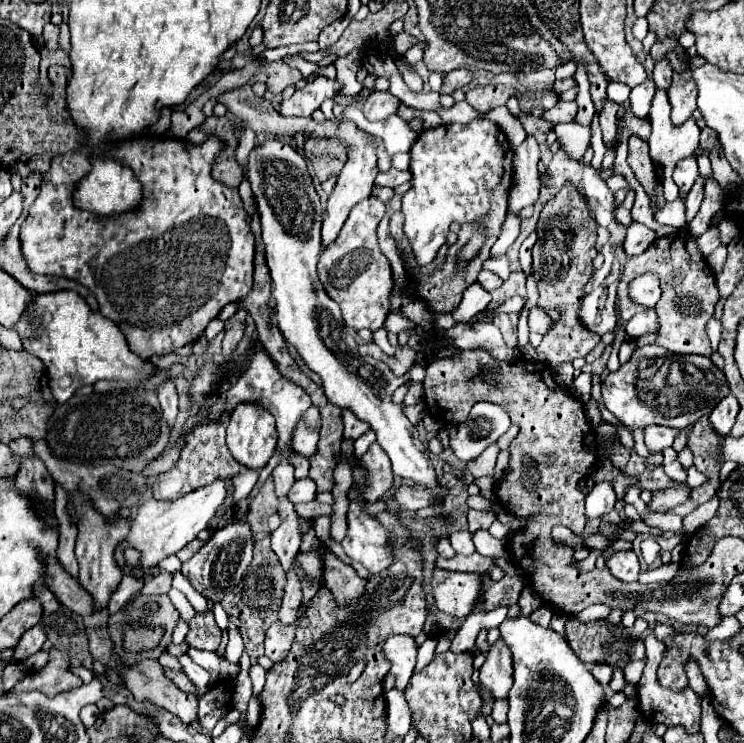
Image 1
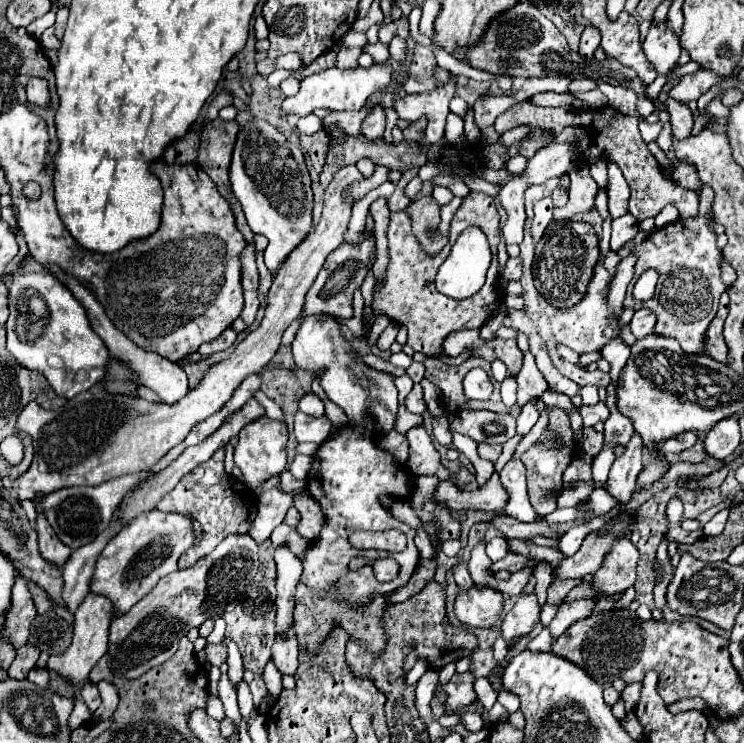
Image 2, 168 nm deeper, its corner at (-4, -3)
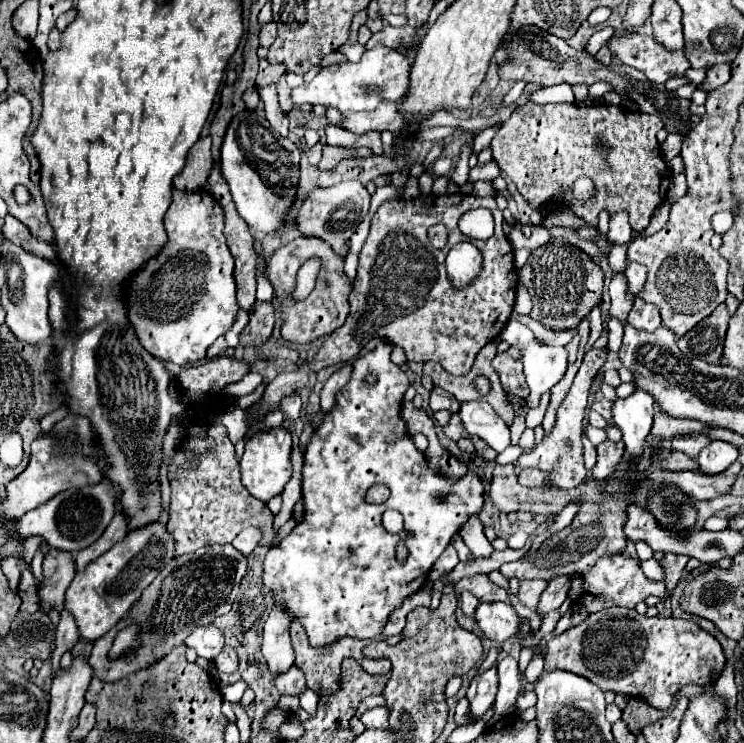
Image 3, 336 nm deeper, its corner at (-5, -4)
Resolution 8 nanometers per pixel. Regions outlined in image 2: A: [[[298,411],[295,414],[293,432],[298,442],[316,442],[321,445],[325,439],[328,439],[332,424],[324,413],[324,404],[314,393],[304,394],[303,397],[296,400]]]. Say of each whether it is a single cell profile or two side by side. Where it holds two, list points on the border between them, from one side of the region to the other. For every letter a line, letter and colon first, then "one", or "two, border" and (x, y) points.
A: two, border (298, 412), (315, 416), (321, 415), (323, 412)

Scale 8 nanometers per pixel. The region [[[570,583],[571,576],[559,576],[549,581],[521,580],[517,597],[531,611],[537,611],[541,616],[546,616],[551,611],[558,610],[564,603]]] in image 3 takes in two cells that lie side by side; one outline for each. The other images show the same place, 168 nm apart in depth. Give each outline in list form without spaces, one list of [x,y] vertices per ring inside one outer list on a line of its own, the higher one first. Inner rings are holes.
[[[559,576],[549,580],[548,586],[540,594],[540,601],[537,604],[537,612],[546,616],[551,611],[560,608],[567,597],[570,589],[571,576]]]
[[[543,579],[521,580],[520,591],[518,591],[518,599],[521,603],[530,608],[531,611],[537,611],[537,604],[540,601],[540,594],[544,588],[548,586],[549,581]]]

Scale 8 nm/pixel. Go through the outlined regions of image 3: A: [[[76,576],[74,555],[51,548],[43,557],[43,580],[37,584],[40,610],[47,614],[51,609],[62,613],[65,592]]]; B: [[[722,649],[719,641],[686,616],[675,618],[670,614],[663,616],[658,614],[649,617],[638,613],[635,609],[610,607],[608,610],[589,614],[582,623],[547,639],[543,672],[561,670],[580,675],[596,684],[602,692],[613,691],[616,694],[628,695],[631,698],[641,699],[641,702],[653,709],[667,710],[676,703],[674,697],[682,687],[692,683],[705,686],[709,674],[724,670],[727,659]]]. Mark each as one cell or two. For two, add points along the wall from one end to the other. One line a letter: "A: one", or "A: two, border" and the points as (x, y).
A: one
B: one

